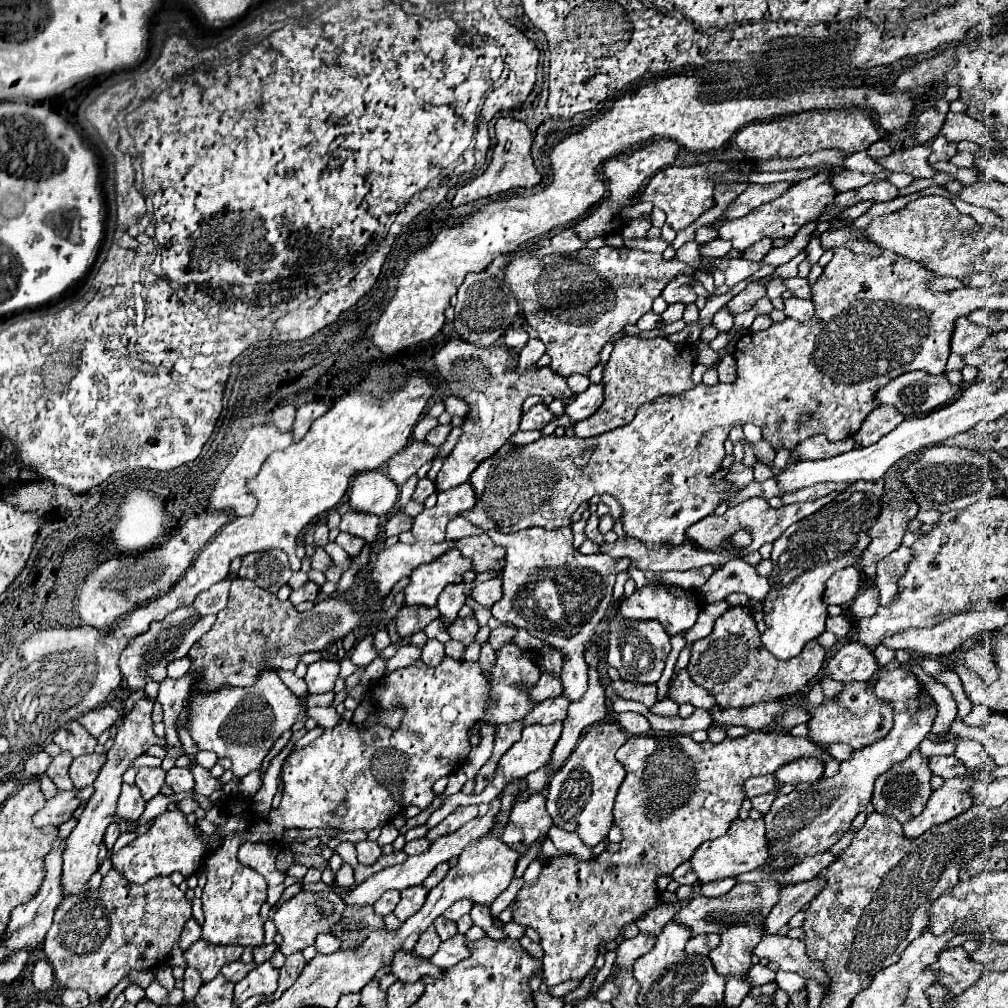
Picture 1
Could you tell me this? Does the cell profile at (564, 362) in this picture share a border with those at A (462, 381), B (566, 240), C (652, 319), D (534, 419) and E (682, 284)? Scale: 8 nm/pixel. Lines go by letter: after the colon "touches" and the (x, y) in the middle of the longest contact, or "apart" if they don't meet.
A: touches (556, 372)
B: touches (557, 252)
C: touches (643, 314)
D: apart
E: touches (674, 278)

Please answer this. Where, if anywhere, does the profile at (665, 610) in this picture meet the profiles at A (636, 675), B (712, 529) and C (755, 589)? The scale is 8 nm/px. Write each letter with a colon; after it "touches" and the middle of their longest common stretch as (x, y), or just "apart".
A: touches (643, 621)
B: apart
C: touches (700, 598)

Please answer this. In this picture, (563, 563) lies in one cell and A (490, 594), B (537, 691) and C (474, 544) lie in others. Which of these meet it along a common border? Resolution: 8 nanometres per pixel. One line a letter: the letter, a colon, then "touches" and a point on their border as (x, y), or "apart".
A: touches (502, 591)
B: touches (561, 684)
C: touches (500, 545)

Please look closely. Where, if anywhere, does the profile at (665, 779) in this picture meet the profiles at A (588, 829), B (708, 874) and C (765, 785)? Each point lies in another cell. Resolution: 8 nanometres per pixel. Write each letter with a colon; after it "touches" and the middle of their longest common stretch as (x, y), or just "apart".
A: touches (622, 780)
B: touches (712, 839)
C: touches (753, 776)

